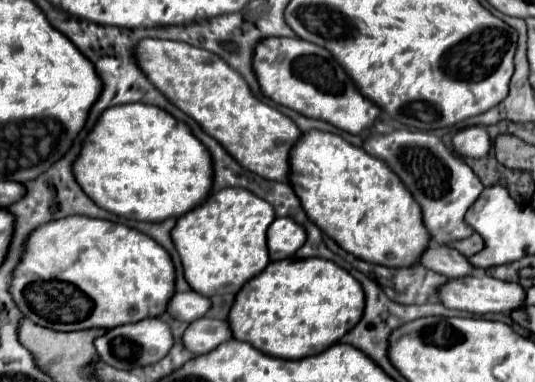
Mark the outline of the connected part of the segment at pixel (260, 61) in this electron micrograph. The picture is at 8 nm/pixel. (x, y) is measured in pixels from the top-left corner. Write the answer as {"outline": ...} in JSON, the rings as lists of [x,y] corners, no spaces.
{"outline":[[[268,37],[268,41],[260,41],[256,53],[252,53],[252,71],[256,73],[262,93],[274,103],[290,107],[306,117],[328,121],[342,131],[358,135],[370,129],[380,115],[380,109],[372,101],[360,97],[360,91],[332,53],[304,39]]]}

